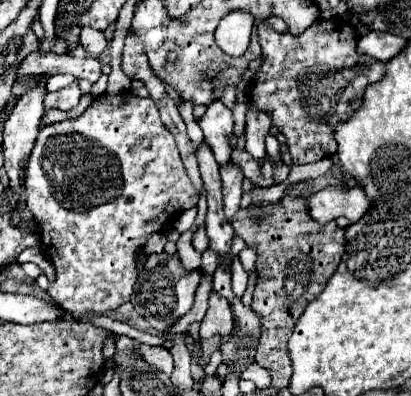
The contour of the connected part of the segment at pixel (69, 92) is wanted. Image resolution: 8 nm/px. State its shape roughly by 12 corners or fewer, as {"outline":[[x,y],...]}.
{"outline":[[76,81],[46,95],[46,109],[70,111],[80,103]]}

